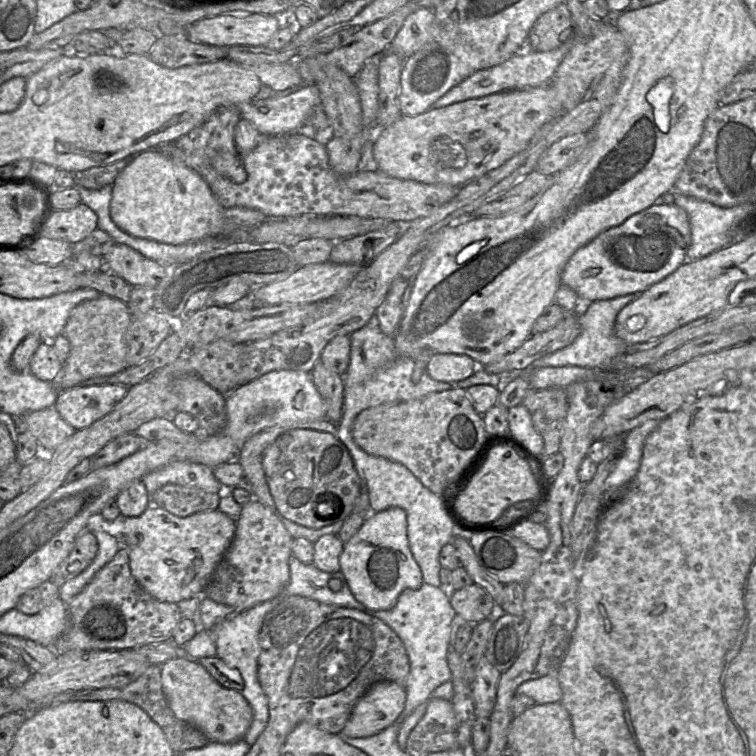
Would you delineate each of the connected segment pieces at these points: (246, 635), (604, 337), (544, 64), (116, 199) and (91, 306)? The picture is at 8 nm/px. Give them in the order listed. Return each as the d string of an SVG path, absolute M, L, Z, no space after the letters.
M272 599L238 612L232 618L218 622L211 630L216 644L216 657L220 658L228 667L237 669L243 680L244 689L241 691L252 708L253 719L243 740L252 746L264 731L268 719L268 700L258 680L258 658L261 652L259 633L264 617L279 603L279 599Z
M627 294L611 299L597 300L578 309L581 333L568 346L547 354L532 365L535 368L577 366L582 368L605 368L608 363L620 355L629 346L615 334L615 321L621 309L630 303L638 294Z
M569 39L558 48L548 52L517 53L503 63L476 71L436 100L429 109L448 106L468 99L481 98L502 91L549 85L571 45L572 40Z
M159 150L135 155L118 175L113 183L110 217L132 236L166 244L180 245L227 235L225 209L207 182L200 174Z
M100 294L77 305L63 330L63 335L70 343L70 354L63 362L56 381L57 387L66 390L90 379L111 376L127 367L127 331L130 323L127 304L108 295Z

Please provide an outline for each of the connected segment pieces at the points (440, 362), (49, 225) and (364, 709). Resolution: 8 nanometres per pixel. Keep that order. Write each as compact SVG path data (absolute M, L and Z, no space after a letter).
M453 353L433 354L426 371L431 378L442 382L459 382L470 377L478 368L467 355Z
M81 202L68 210L54 210L43 224L41 236L63 240L74 245L88 237L97 228L97 214Z
M393 681L373 684L356 702L343 733L353 738L373 736L393 724L405 707L406 691Z

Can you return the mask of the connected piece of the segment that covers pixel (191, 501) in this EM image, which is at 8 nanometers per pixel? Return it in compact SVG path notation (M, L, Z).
M166 484L153 493L151 502L176 516L185 517L216 510L220 496L198 487Z

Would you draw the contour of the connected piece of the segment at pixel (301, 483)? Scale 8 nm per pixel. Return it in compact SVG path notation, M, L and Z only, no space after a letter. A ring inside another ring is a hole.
M291 429L266 448L262 465L271 496L284 518L309 529L320 529L343 522L353 512L361 479L346 446L333 435Z

